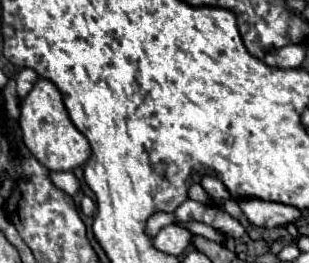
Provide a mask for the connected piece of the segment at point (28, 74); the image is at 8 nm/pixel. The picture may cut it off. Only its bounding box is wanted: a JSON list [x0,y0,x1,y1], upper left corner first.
[17,68,39,98]

